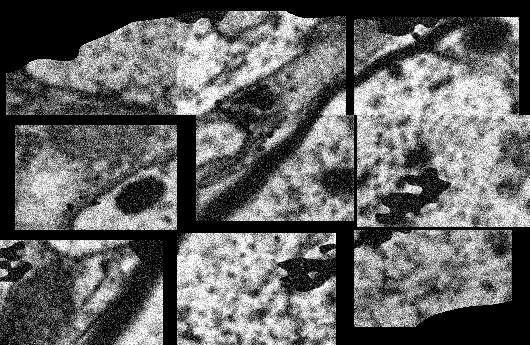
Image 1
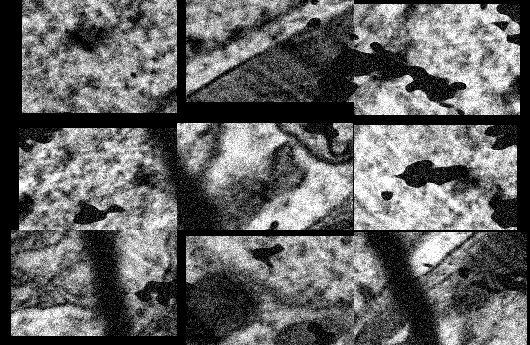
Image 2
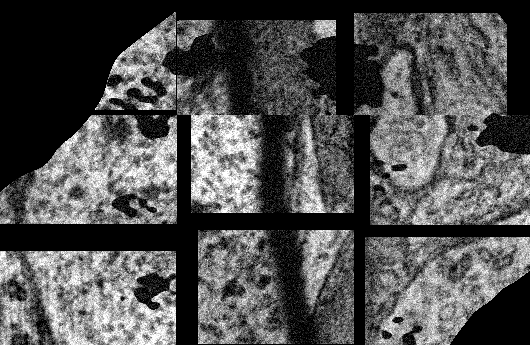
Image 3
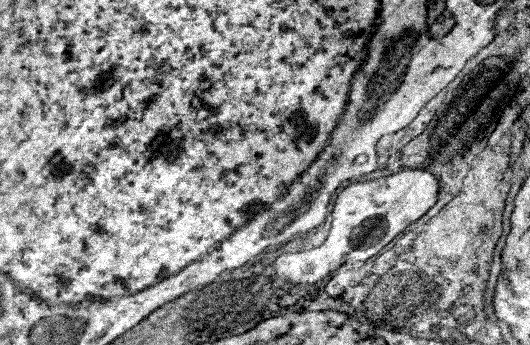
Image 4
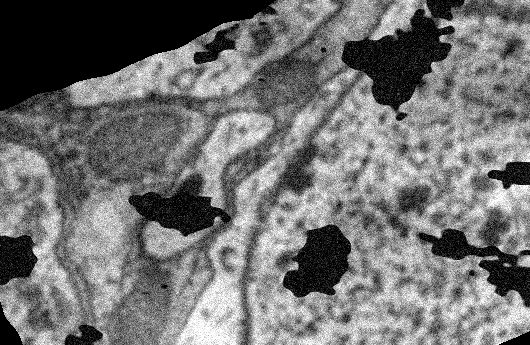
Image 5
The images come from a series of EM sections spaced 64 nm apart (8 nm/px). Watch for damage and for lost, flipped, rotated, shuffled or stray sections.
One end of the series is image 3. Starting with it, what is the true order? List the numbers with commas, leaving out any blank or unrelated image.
3, 2, 4, 1, 5

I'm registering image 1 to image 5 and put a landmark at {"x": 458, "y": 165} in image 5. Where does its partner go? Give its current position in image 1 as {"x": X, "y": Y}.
{"x": 379, "y": 165}

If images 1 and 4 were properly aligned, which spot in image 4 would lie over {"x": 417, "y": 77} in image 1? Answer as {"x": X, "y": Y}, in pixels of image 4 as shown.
{"x": 39, "y": 266}

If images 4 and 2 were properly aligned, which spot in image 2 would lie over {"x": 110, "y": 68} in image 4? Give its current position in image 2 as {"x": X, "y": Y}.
{"x": 25, "y": 200}

